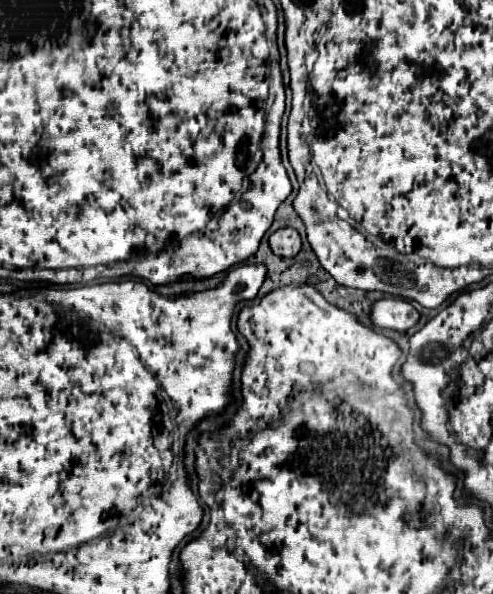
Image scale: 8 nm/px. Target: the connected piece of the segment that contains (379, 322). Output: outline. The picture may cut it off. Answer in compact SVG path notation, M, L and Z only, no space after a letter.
M383 297L371 305L369 319L375 327L381 327L381 329L407 331L417 323L419 313L415 311L415 307L409 301Z

